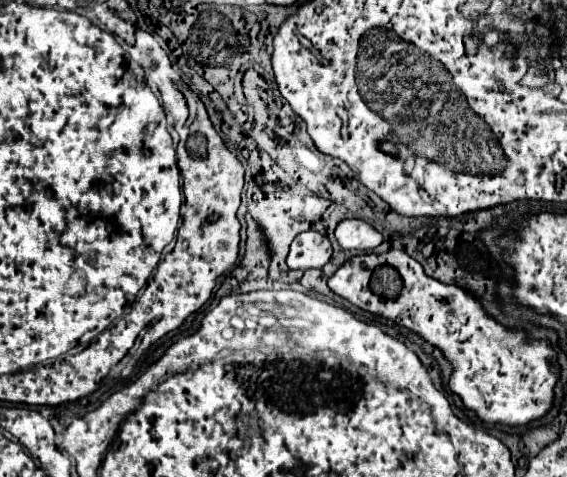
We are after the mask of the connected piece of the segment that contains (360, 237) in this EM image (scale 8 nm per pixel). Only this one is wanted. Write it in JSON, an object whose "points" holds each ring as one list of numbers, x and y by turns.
{"points":[[344,219,336,227,336,241,348,251,372,251,382,243,382,233,362,219]]}

